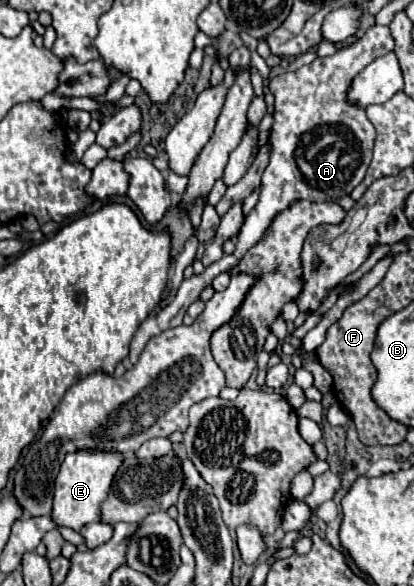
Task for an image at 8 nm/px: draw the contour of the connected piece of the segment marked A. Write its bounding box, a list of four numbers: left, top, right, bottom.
[130,26,394,364]

